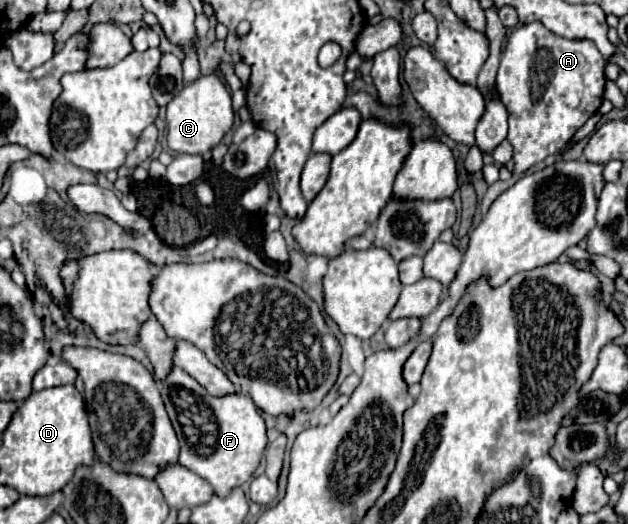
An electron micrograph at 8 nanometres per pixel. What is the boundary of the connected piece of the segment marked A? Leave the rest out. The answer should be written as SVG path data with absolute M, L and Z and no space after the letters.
M544 24L518 26L502 52L496 88L508 110L508 142L514 148L506 168L522 174L550 154L562 152L598 110L604 98L604 58L592 40L568 40L552 34Z

